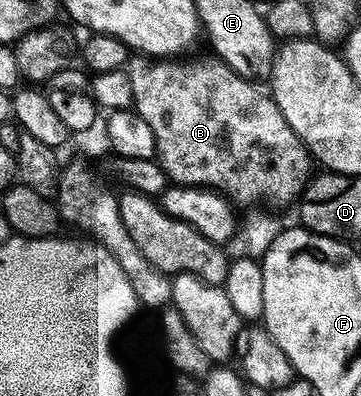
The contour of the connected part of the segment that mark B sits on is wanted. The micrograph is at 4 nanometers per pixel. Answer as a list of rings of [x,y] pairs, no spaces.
[[[132,56],[126,67],[134,87],[133,107],[154,132],[156,158],[169,183],[211,188],[236,204],[260,204],[263,198],[293,201],[310,177],[310,155],[294,128],[286,124],[286,116],[282,116],[271,93],[263,94],[255,81],[235,74],[225,62],[211,60],[186,66],[180,61]]]

